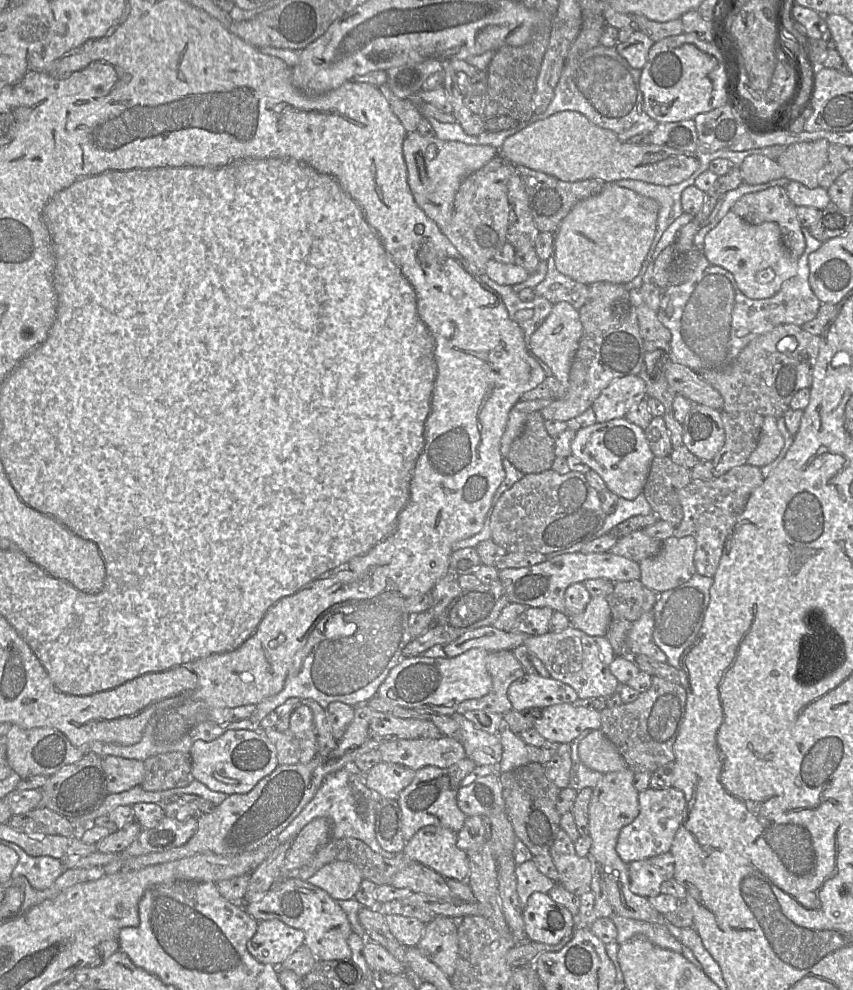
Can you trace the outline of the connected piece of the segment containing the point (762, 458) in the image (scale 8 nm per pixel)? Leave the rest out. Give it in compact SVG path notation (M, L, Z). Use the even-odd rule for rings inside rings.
M764 416L757 447L748 458L747 464L760 468L778 457L784 446L784 439L779 432L777 419L773 416Z

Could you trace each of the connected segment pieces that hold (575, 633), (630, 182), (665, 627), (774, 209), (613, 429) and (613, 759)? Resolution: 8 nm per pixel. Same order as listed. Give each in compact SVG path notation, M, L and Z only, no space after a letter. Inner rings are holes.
M569 625L560 632L529 636L524 645L544 663L551 678L571 686L580 699L610 697L623 685L610 670L615 654L605 636L590 636Z
M717 152L698 153L698 158L700 163L698 169L687 180L679 184L660 186L633 179L622 179L615 182L620 187L652 198L659 203L656 233L646 257L646 261L648 261L649 265L642 279L643 284L653 281L654 263L652 261L652 255L660 238L666 229L683 213L681 205L683 190L688 186L694 185L696 178L701 173L709 170L710 162L718 159Z
M698 573L682 585L658 594L658 599L652 609L654 616L653 641L667 656L671 666L681 669L680 657L693 643L703 624L710 601L712 577Z
M772 186L743 195L730 210L749 224L777 223L784 246L799 258L805 251L806 243L796 207L784 187Z
M626 418L596 422L579 429L571 443L571 450L575 457L601 476L609 491L628 500L633 500L643 493L650 466L655 457L645 431Z
M601 729L593 730L579 744L578 755L589 769L602 774L623 770L627 764Z

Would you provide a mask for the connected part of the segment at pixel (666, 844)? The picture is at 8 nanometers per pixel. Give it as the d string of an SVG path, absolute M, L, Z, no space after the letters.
M674 787L662 790L648 788L639 792L638 801L640 808L638 816L620 830L616 844L616 852L627 865L670 851L685 814L684 793Z

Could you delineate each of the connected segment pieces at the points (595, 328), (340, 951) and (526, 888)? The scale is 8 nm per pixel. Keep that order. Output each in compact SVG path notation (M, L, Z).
M596 282L589 286L587 302L578 310L583 333L571 364L569 386L563 398L554 399L540 413L545 420L565 421L592 407L613 380L638 375L644 360L644 340L640 334L636 307L624 284Z
M287 878L287 879L278 881L274 885L274 887L271 890L269 890L259 901L249 903L245 906L243 904L241 904L241 905L245 909L245 911L252 918L254 918L257 921L280 920L280 921L284 922L285 924L287 924L288 926L302 930L305 934L304 944L310 948L310 950L312 951L314 956L317 958L317 960L329 960L330 961L330 960L350 960L351 959L352 952L348 945L348 938L353 933L353 931L352 931L352 927L351 927L350 921L348 919L348 916L345 913L345 911L341 908L339 903L335 899L333 899L325 890L323 890L321 888L318 888L318 887L316 887L306 881L300 880L298 878Z
M533 860L517 865L515 875L517 878L517 893L522 910L525 909L529 897L534 892L549 893L556 884L537 869Z

